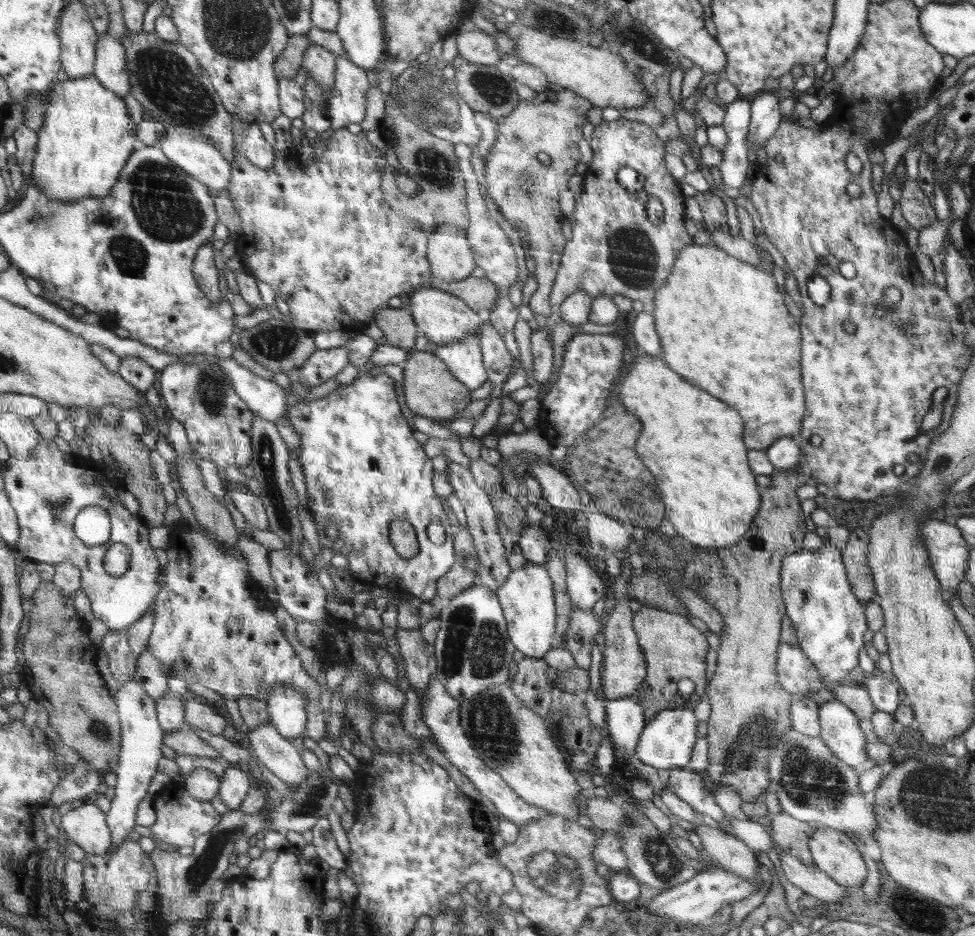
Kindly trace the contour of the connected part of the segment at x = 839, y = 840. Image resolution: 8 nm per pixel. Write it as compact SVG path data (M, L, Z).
M818 826L808 840L814 866L847 888L865 882L869 872L862 851L844 832Z

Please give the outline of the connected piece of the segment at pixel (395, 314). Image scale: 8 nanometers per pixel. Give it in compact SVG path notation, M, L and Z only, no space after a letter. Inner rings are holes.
M388 307L375 311L375 322L391 345L410 349L416 340L416 324L404 309Z

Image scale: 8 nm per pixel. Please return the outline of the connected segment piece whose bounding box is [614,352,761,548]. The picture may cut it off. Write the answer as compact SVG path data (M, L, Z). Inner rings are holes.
M641 352L636 357L634 363L630 365L630 368L625 368L622 377L617 382L618 398L622 400L622 404L626 406L626 412L637 416L643 423L642 434L636 441L636 452L643 459L644 464L647 465L656 479L658 488L662 492L662 498L664 498L664 504L668 504L668 520L674 525L674 528L679 536L686 537L686 540L696 544L696 546L702 548L718 548L724 546L732 546L739 542L747 531L750 530L751 523L754 522L755 516L758 514L758 506L760 506L760 495L758 494L758 488L756 488L756 478L752 476L750 472L750 466L748 466L747 454L749 449L747 448L745 441L746 425L743 417L737 409L731 406L726 406L724 402L720 402L718 398L710 396L708 392L692 386L690 382L682 380L676 372L672 372L662 360L658 360L660 357L654 357L646 355Z

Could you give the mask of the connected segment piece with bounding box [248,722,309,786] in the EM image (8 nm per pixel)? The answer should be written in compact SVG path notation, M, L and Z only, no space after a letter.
M266 722L248 732L249 744L260 760L274 776L289 786L299 786L308 778L309 769L305 768L296 754L296 748L284 740L275 725Z

